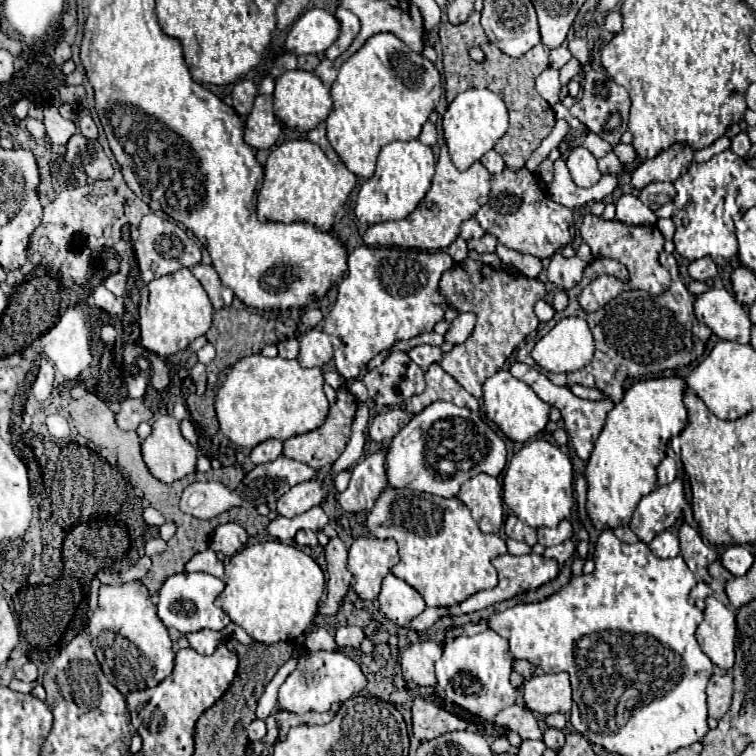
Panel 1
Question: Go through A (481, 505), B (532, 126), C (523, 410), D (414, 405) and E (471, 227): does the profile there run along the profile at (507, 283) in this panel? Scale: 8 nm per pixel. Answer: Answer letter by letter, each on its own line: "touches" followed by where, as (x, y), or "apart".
A: apart
B: apart
C: touches (484, 382)
D: touches (459, 383)
E: apart

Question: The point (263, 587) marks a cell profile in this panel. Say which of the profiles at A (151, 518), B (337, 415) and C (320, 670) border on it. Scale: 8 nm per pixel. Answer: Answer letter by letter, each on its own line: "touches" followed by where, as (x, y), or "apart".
A: apart
B: apart
C: apart

